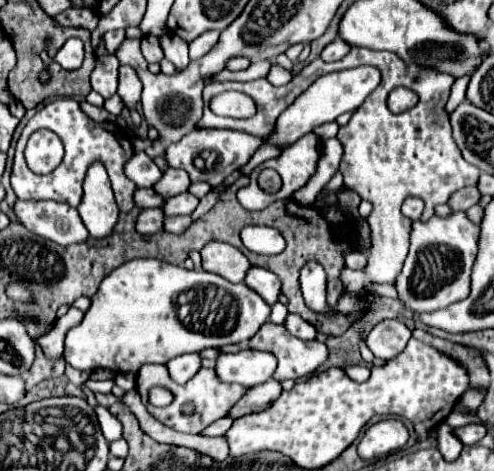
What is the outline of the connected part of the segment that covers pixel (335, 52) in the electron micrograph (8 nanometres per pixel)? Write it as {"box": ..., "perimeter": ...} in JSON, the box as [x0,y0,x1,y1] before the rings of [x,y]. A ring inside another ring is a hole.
{"box":[320,39,350,61],"perimeter":[[[334,39],[330,45],[324,47],[324,51],[322,51],[320,57],[322,57],[324,61],[338,61],[338,59],[342,59],[348,51],[350,51],[350,45],[348,45],[348,43],[342,43],[342,39]]]}

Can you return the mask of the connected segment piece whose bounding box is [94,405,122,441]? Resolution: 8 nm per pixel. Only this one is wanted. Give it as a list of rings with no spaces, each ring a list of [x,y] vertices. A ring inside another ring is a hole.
[[[96,405],[94,411],[96,411],[96,415],[98,415],[100,429],[102,429],[102,433],[104,433],[104,437],[106,437],[108,441],[114,441],[114,439],[122,437],[122,425],[120,425],[120,421],[118,421],[106,407]]]

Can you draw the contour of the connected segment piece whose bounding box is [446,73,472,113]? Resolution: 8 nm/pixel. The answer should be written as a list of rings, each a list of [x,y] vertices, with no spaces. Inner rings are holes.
[[[466,73],[462,77],[458,77],[454,83],[452,83],[452,89],[450,89],[450,99],[448,99],[448,113],[454,111],[454,107],[458,107],[464,99],[466,99],[466,87],[468,87],[468,81],[470,81],[472,73]]]

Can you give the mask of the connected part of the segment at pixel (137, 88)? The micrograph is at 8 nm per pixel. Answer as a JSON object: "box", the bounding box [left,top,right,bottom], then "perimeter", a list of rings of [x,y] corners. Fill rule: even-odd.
{"box":[117,65,142,127],"perimeter":[[[121,65],[119,69],[119,83],[117,93],[122,97],[124,104],[130,110],[135,127],[141,124],[142,117],[135,106],[140,101],[142,83],[136,71],[129,65]]]}

